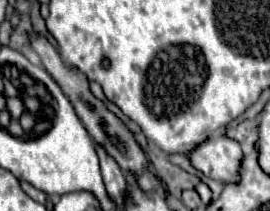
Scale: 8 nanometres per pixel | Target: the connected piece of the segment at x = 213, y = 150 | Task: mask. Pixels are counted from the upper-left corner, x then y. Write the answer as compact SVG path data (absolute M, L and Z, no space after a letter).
M222 133L196 147L188 157L192 165L210 179L216 179L224 185L240 181L240 167L244 159L242 149L238 141L228 139Z

